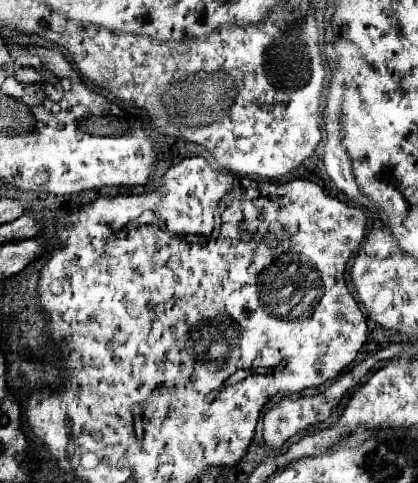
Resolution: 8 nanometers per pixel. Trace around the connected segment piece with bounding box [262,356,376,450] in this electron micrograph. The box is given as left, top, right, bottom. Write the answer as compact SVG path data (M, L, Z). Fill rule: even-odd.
M370 356L368 360L356 364L356 366L352 366L350 370L346 370L344 374L340 374L322 394L304 396L304 398L298 398L298 400L286 398L286 400L274 404L274 406L264 414L264 418L262 418L262 436L264 436L266 446L278 450L278 448L282 448L282 444L284 444L288 438L296 436L298 432L302 432L302 430L306 430L306 428L310 428L310 426L316 426L316 424L320 424L320 422L326 422L326 420L330 418L332 410L340 404L342 396L344 396L350 388L358 386L358 384L364 380L364 376L366 376L374 366L376 366L376 356Z

